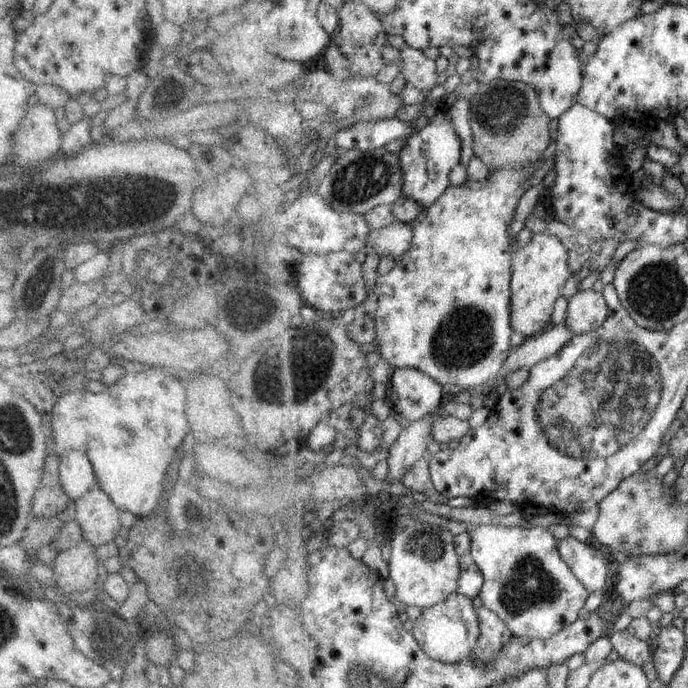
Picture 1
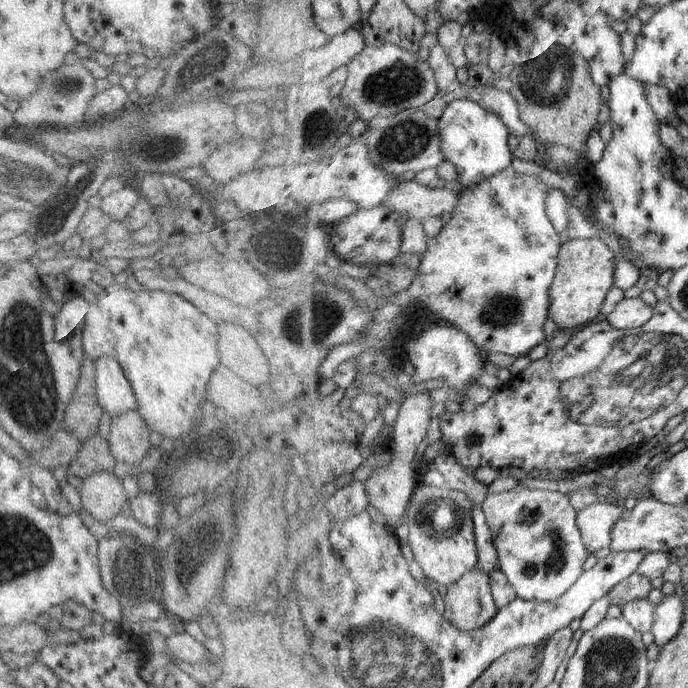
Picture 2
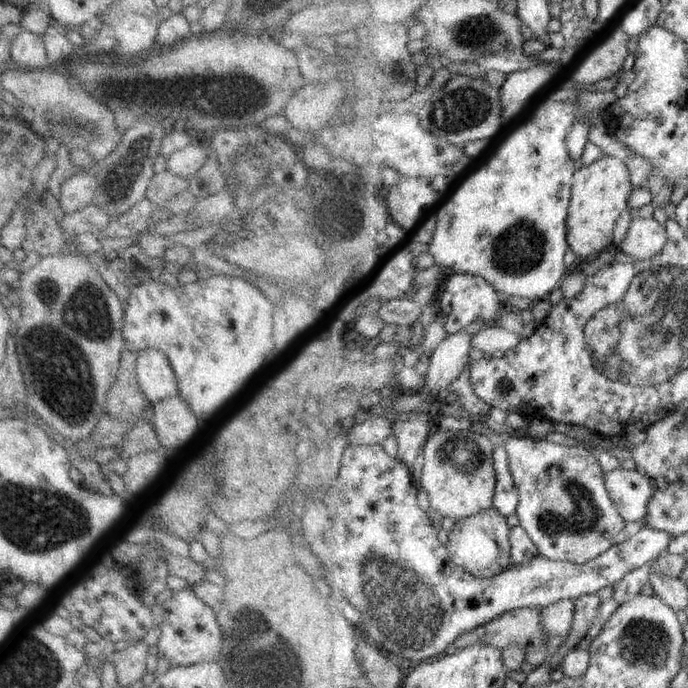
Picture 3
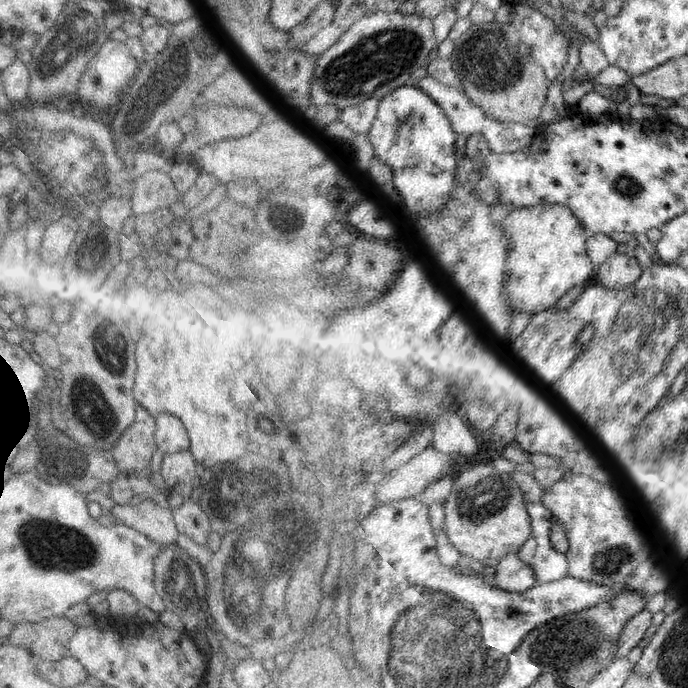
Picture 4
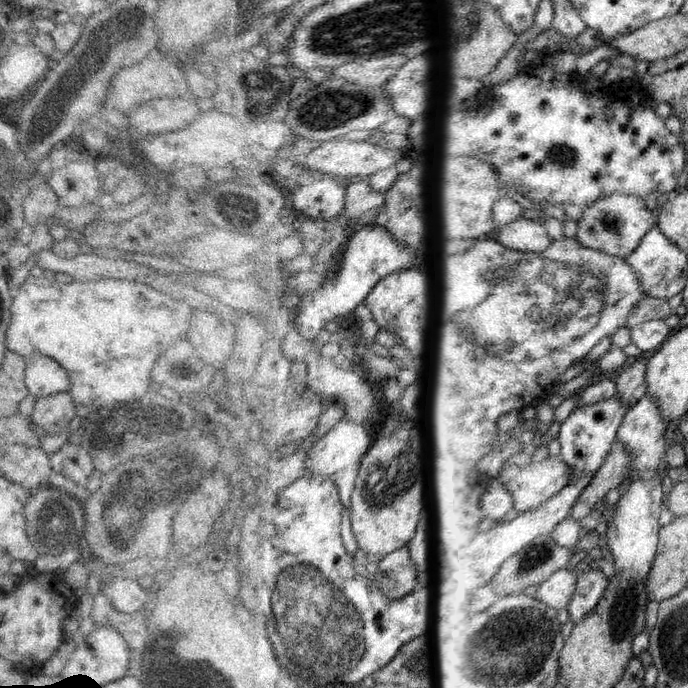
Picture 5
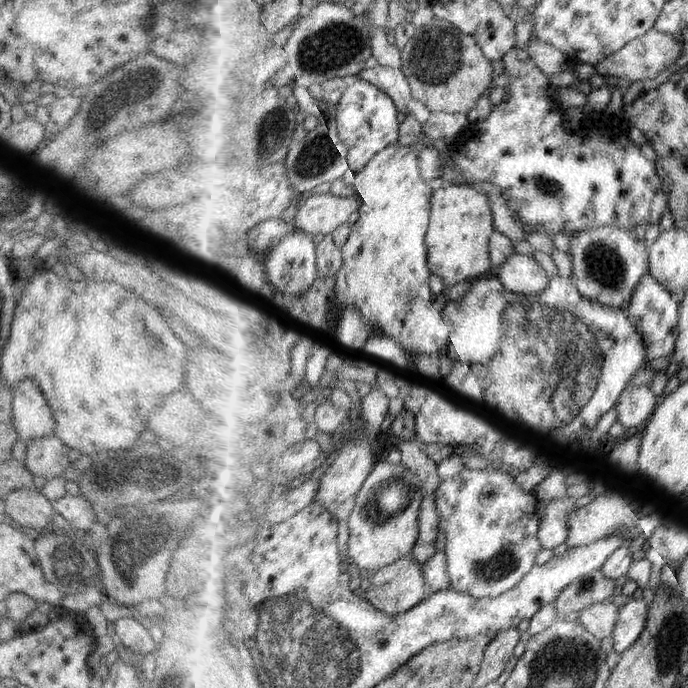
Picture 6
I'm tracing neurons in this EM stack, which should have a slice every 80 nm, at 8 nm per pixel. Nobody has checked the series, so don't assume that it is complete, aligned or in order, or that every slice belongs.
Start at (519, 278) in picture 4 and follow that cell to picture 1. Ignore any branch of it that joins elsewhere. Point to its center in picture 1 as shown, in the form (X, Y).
(540, 270)

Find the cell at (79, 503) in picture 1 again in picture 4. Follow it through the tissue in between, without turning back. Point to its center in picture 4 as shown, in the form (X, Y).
(179, 471)

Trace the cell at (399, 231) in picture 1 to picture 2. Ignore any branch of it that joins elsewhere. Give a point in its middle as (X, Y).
(413, 201)

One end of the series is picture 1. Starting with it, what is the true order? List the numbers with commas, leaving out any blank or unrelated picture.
1, 3, 2, 6, 5, 4

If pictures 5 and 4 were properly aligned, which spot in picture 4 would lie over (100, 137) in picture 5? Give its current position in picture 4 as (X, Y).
(175, 142)

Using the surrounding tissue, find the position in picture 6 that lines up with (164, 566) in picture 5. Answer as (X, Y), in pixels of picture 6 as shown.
(166, 614)

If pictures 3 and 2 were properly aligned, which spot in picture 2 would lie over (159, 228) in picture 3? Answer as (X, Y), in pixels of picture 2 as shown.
(89, 253)

